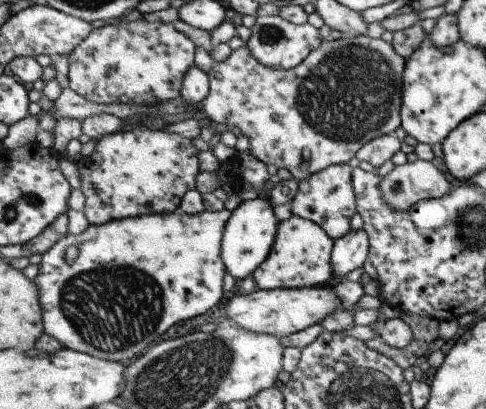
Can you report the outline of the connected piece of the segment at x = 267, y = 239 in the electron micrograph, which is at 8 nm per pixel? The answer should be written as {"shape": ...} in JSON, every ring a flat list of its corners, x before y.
{"shape":[[262,197,240,202,233,209,222,229,220,258,225,272,231,274,236,282,246,278,268,256,274,239,277,226,280,223,274,212,272,204]]}

